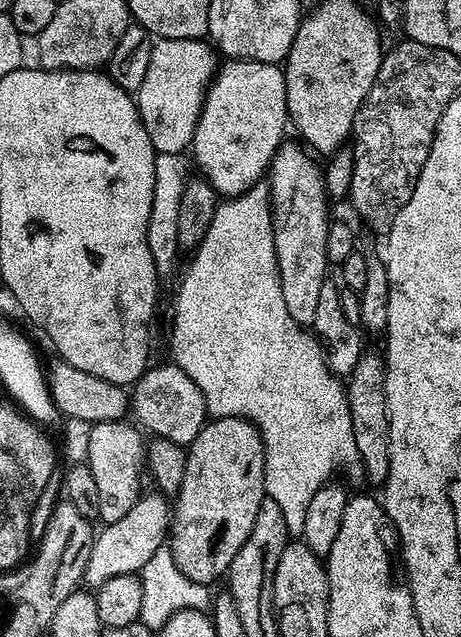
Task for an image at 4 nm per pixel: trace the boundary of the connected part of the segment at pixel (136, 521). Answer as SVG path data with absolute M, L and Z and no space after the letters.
M159 492L141 493L136 503L122 516L122 520L114 520L103 527L104 531L95 535L95 542L86 563L83 581L99 588L114 576L127 574L139 575L143 565L146 564L154 552L166 546L170 538L173 507L169 499Z

